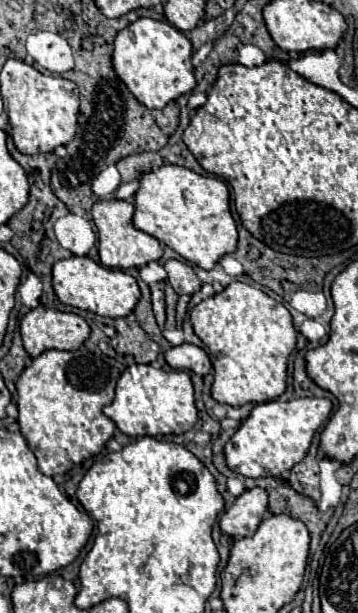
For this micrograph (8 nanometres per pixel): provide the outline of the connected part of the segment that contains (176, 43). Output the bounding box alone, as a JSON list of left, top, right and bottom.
[114,18,196,108]

